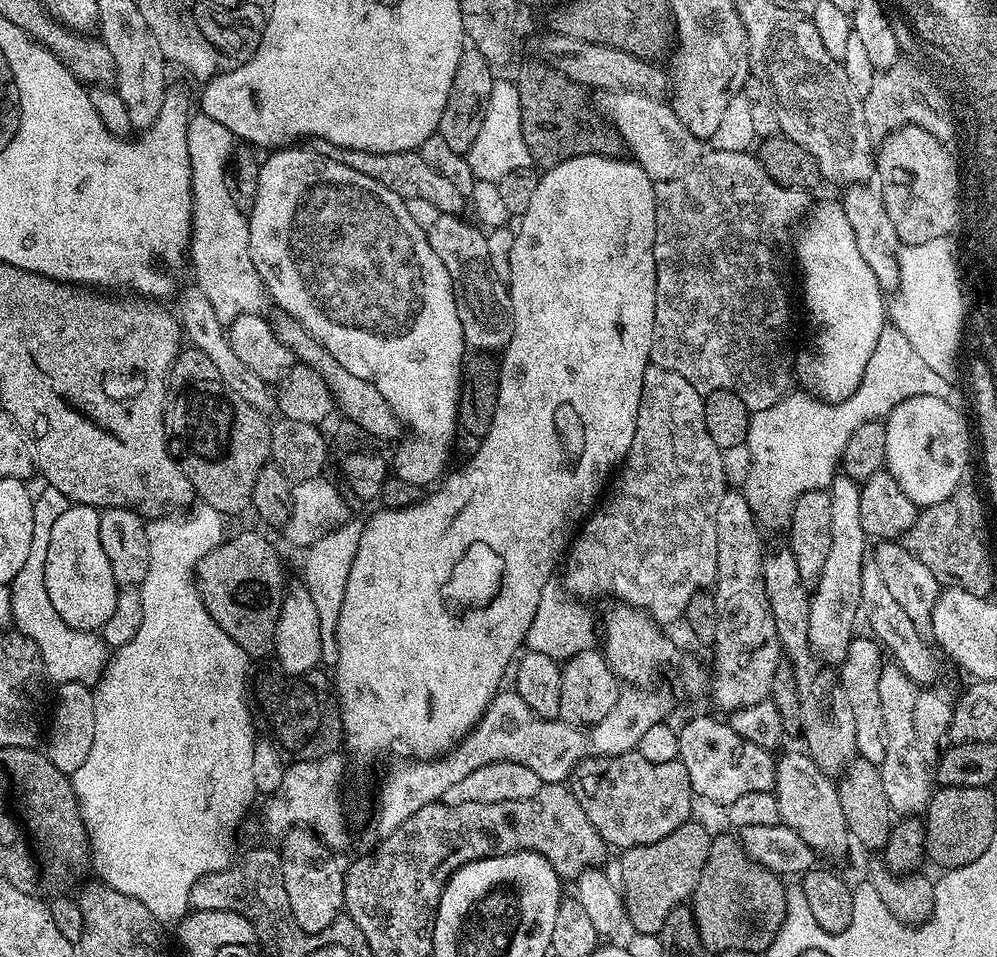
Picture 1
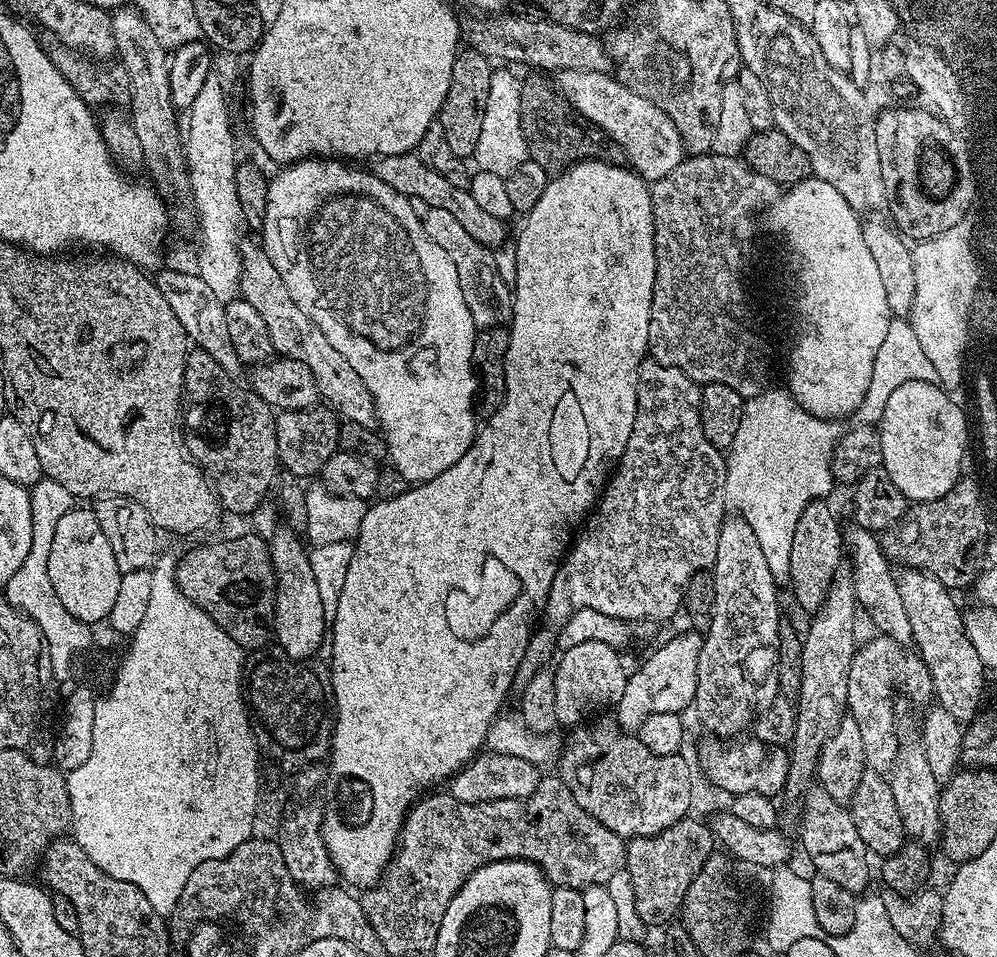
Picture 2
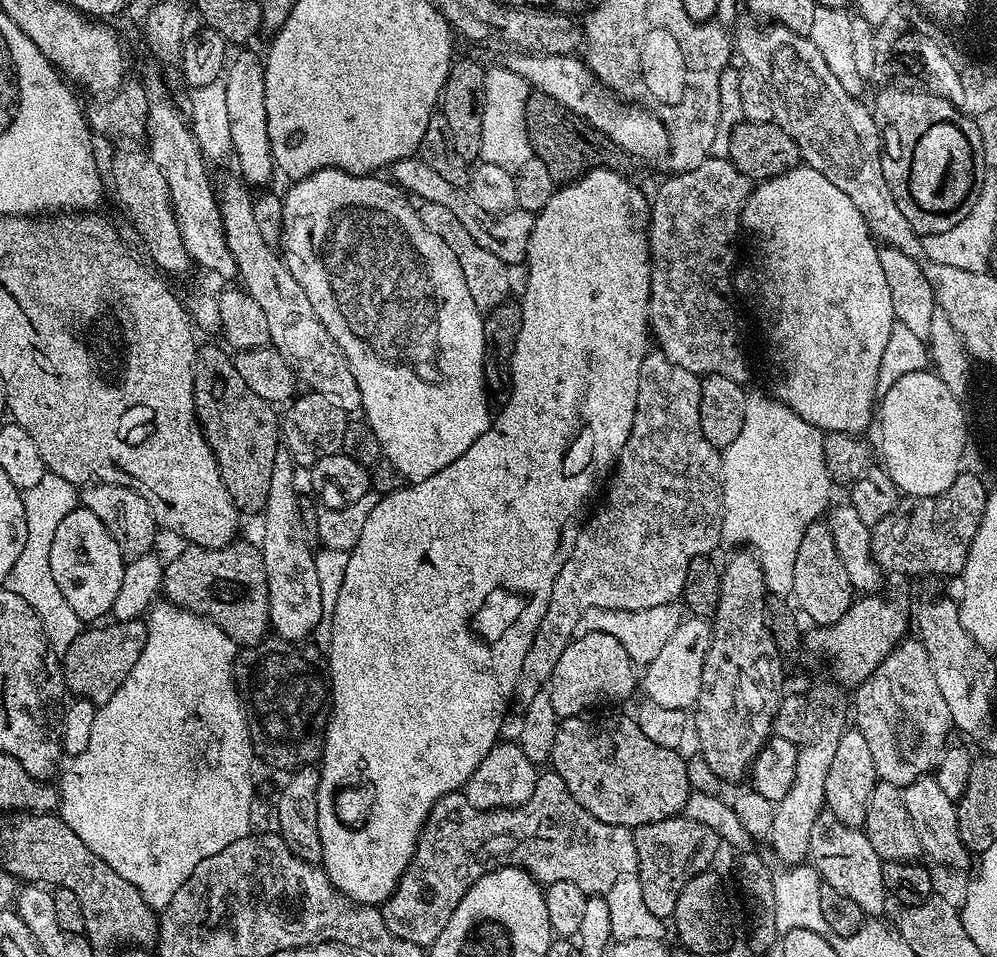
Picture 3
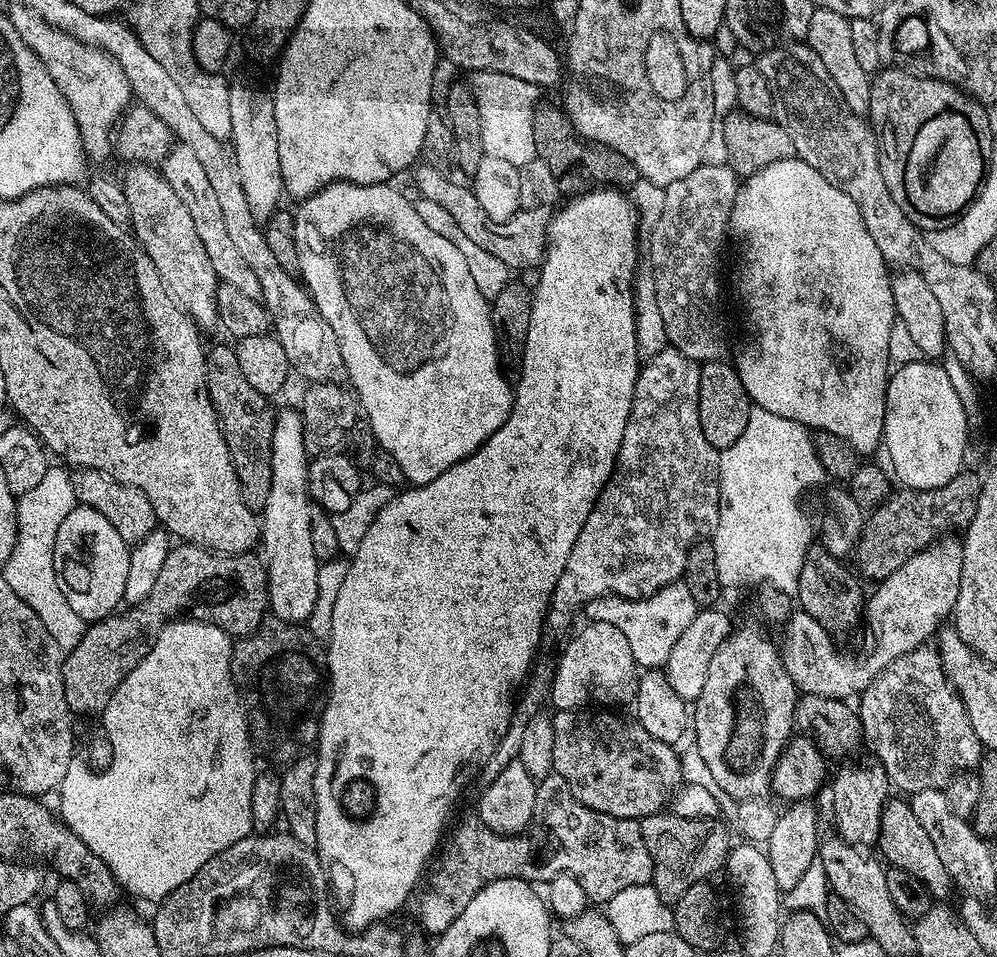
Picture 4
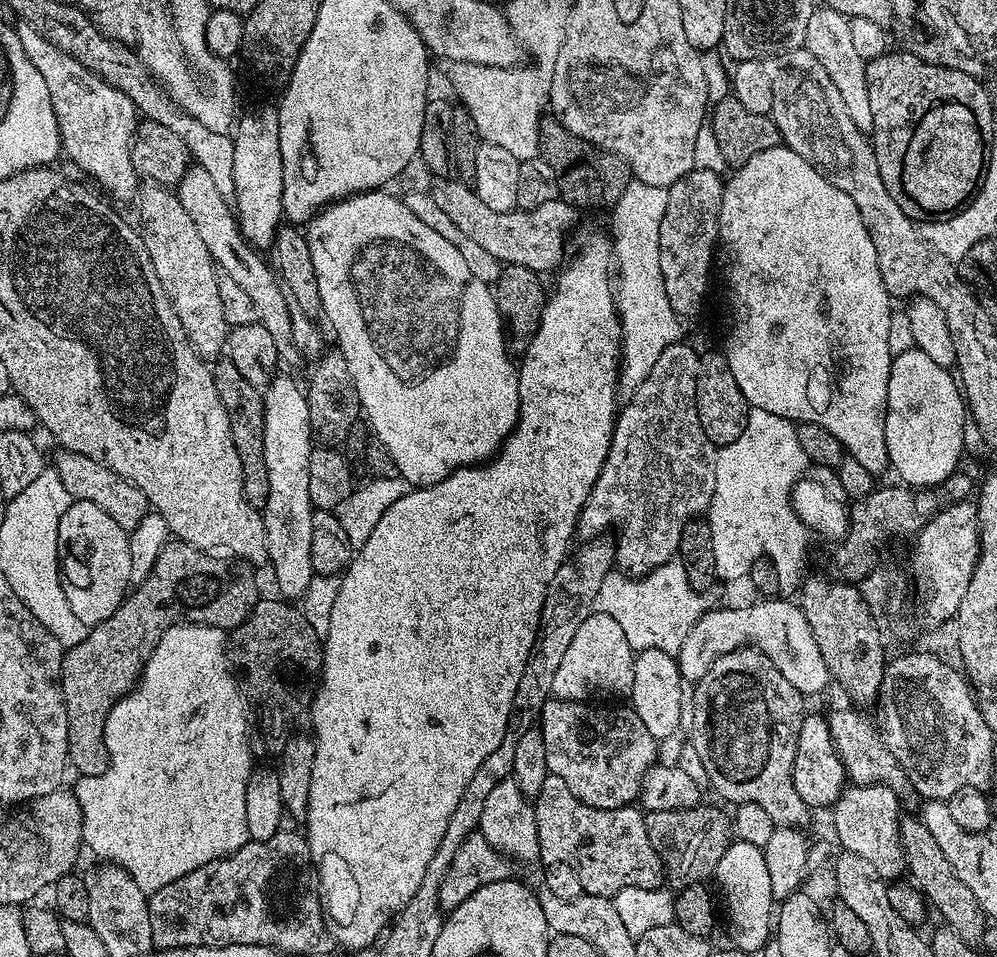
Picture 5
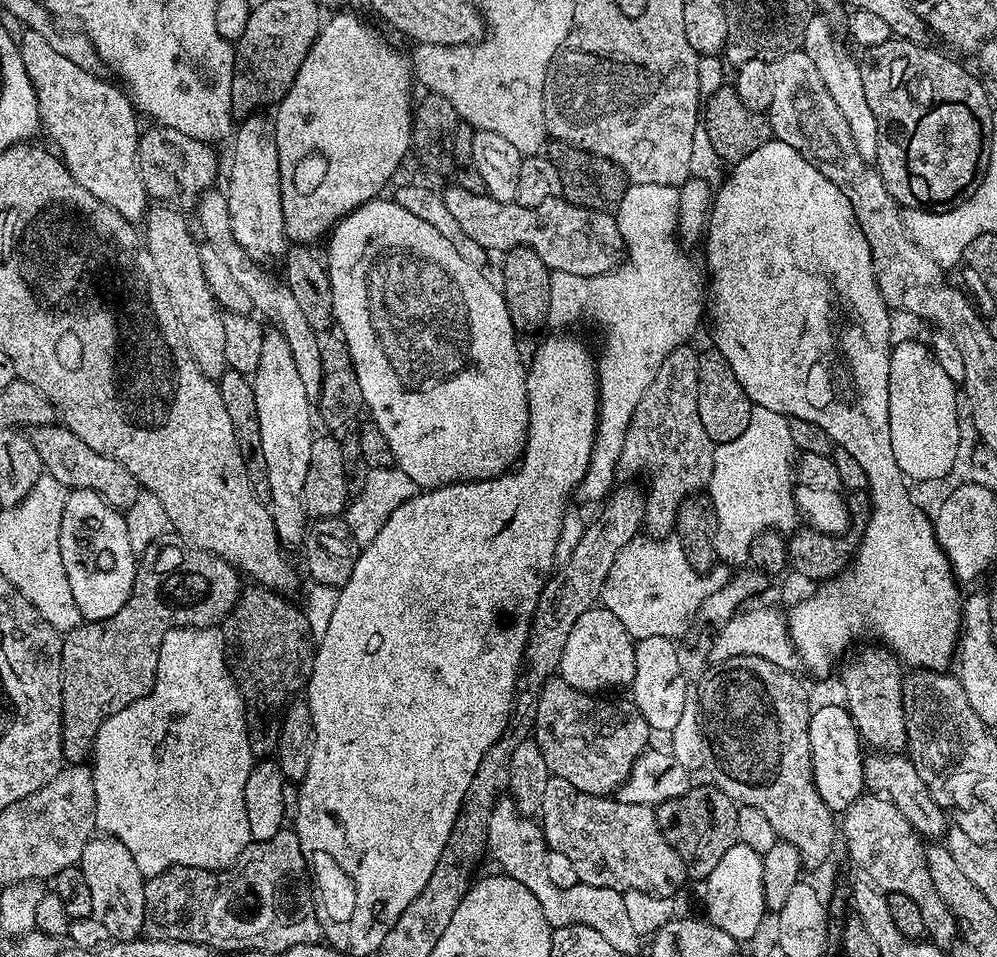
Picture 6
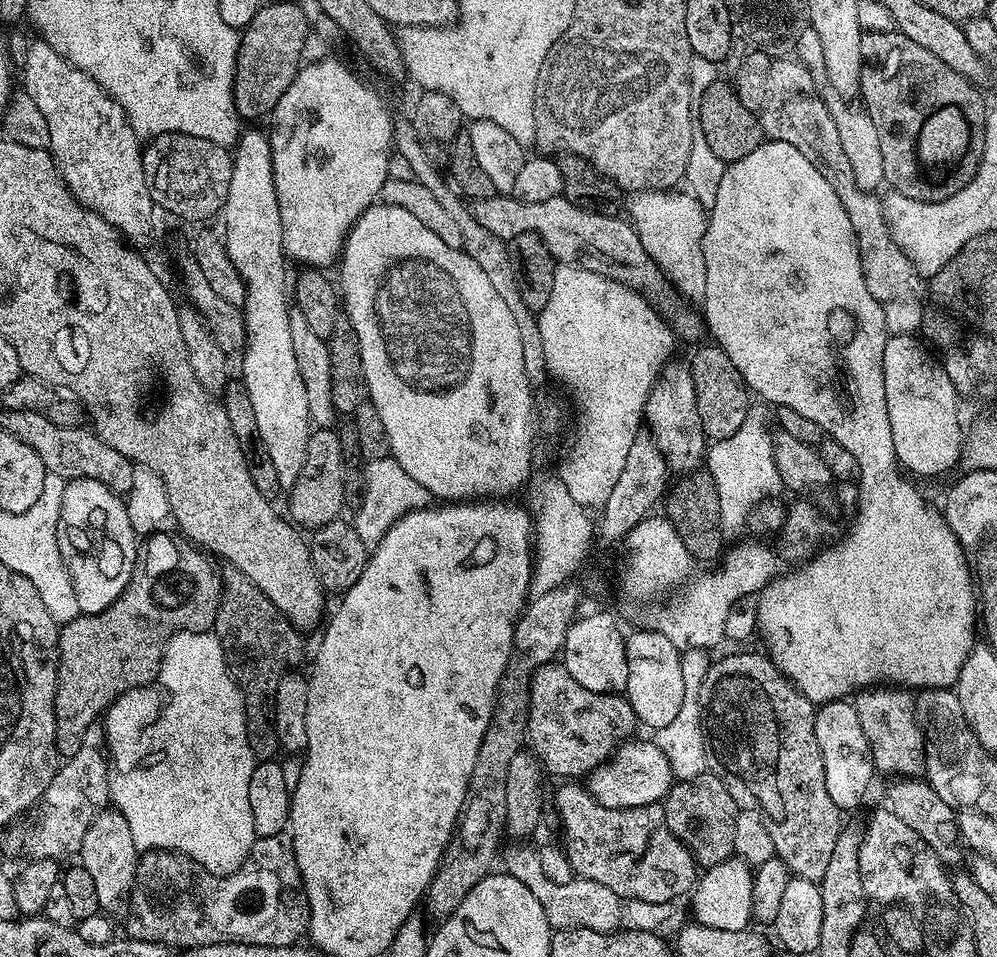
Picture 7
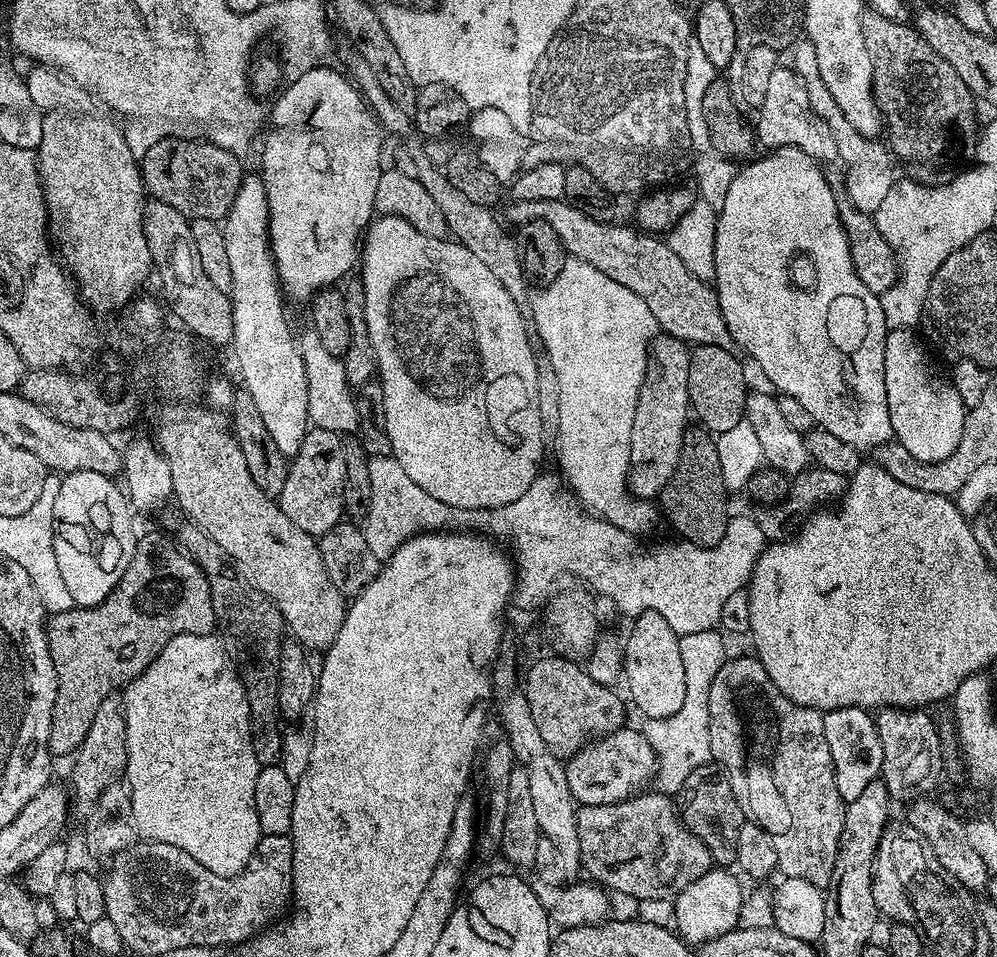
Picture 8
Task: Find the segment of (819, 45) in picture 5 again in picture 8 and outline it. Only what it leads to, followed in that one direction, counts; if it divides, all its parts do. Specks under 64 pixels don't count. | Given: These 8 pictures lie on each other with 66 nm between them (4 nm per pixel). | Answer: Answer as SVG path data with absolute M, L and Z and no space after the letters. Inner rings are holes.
M800 38L796 44L796 49L792 52L792 61L790 67L793 72L798 74L802 86L806 86L806 98L818 114L826 122L826 126L832 131L832 143L834 145L835 155L840 156L844 163L842 167L842 191L848 195L848 201L858 210L869 214L875 214L878 206L886 199L886 194L890 194L894 177L892 177L893 157L889 149L883 143L871 136L858 134L854 126L846 119L846 114L838 107L838 102L834 102L830 90L826 90L826 82L822 82L822 74L818 70L818 54L814 51L814 46L807 38ZM880 143L880 144L878 144Z

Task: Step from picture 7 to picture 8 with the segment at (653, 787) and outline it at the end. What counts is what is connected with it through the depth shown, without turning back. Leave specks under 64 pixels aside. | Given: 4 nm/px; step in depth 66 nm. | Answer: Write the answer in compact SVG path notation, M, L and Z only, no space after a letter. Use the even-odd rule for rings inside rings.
M625 726L579 748L567 757L564 769L566 782L570 782L570 794L577 805L606 806L629 800L653 783L656 755L639 727Z

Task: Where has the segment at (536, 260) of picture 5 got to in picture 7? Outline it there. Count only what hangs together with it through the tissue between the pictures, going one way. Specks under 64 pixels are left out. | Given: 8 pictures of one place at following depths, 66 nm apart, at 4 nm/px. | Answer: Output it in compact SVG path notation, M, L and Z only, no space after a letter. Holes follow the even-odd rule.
M493 194L475 201L470 211L472 217L499 240L511 242L518 234L530 232L542 241L557 265L573 264L625 284L655 302L661 313L668 314L672 308L673 285L642 246L629 221L624 218L619 220L619 215L581 208L570 203L564 195L550 198L547 202L522 202L511 194Z

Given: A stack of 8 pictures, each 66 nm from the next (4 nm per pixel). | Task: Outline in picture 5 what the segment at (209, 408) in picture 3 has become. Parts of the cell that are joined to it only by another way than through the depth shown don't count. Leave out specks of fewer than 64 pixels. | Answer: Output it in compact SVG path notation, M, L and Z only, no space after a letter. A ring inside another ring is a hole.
M227 358L215 361L212 368L214 386L218 386L218 398L222 398L222 406L226 406L226 414L230 418L230 434L234 434L234 446L238 450L238 458L242 462L242 478L244 493L248 501L262 510L266 506L266 498L270 494L270 474L266 474L266 454L264 453L264 398L261 389L255 388Z

